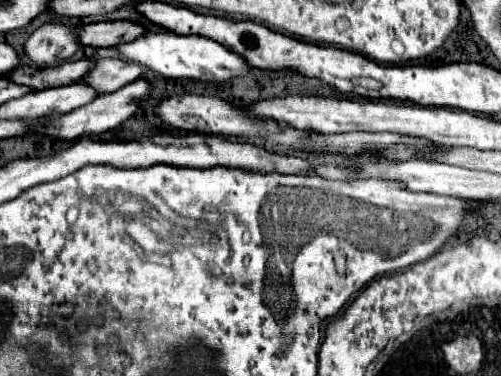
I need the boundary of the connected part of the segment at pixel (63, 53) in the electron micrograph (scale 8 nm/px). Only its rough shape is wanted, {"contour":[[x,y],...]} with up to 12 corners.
{"contour":[[46,23],[24,43],[38,69],[68,61],[80,43],[70,25]]}

